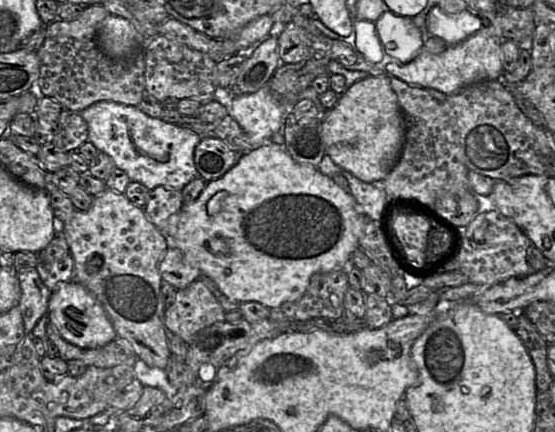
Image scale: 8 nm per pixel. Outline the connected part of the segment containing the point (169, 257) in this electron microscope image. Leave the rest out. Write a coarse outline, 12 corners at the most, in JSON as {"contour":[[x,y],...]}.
{"contour":[[167,249],[160,262],[162,279],[177,290],[202,274],[182,250]]}

